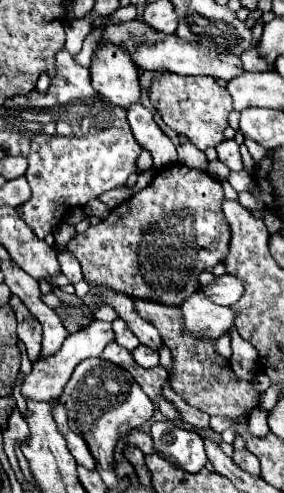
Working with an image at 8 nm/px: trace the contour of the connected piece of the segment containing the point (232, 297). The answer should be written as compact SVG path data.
M221 275L211 285L199 287L213 303L217 305L233 305L241 297L243 283L239 279L233 279L233 275Z

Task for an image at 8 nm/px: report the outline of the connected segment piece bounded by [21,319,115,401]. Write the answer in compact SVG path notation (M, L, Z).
M91 321L87 327L83 327L81 331L69 335L63 343L63 347L47 357L47 359L37 359L33 363L33 371L25 377L25 383L21 387L21 393L25 399L35 399L35 401L51 401L51 399L59 399L65 383L69 381L73 369L77 363L81 363L83 359L89 359L89 357L101 357L103 349L115 339L115 333L113 333L113 327L111 323L105 323L105 321Z

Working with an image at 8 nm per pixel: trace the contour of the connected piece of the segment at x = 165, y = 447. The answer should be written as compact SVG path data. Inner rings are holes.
M155 421L151 425L151 437L157 451L173 457L187 473L197 473L205 467L207 455L203 439L195 429L185 429L171 421Z

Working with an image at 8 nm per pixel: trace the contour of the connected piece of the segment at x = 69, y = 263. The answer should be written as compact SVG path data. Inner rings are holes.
M61 251L57 253L57 259L59 259L59 265L61 265L61 273L75 285L83 279L83 273L81 273L81 265L79 261L69 253L69 251Z

